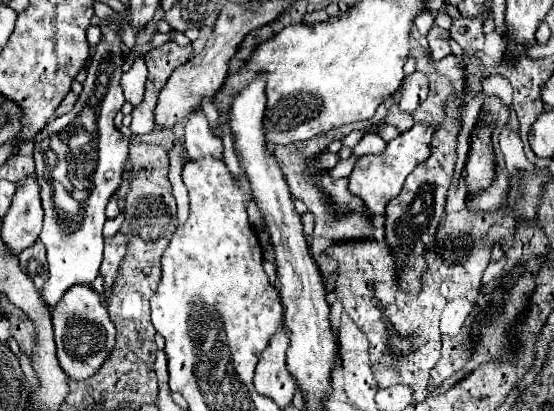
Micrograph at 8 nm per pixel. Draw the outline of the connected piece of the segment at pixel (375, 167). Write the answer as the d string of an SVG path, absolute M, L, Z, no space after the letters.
M417 122L409 132L399 134L395 140L387 144L387 148L377 156L361 156L349 176L349 188L365 202L367 212L371 214L383 214L385 206L391 198L399 196L403 190L405 178L413 172L415 166L423 164L431 156L431 138L435 128L423 122Z

